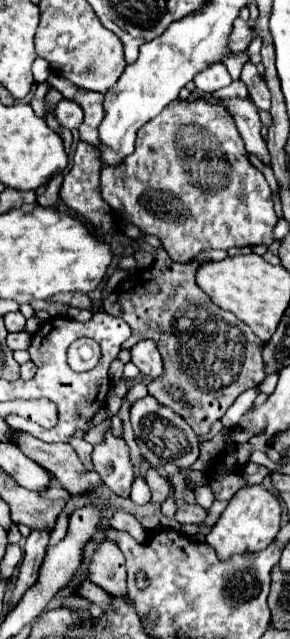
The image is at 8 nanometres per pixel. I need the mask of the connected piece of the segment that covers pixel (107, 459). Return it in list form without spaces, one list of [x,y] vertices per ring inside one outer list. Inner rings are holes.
[[[107,429],[103,441],[93,445],[93,465],[103,483],[117,495],[129,497],[133,483],[133,467],[129,461],[129,449],[123,437],[117,437],[113,429]]]

